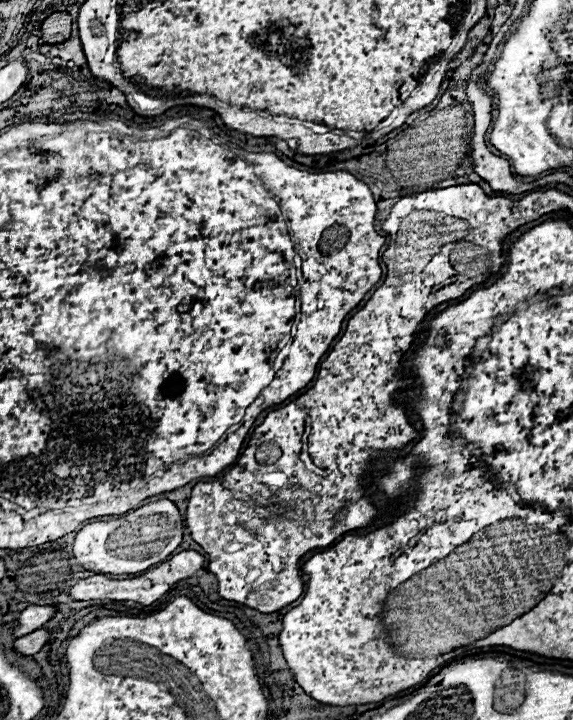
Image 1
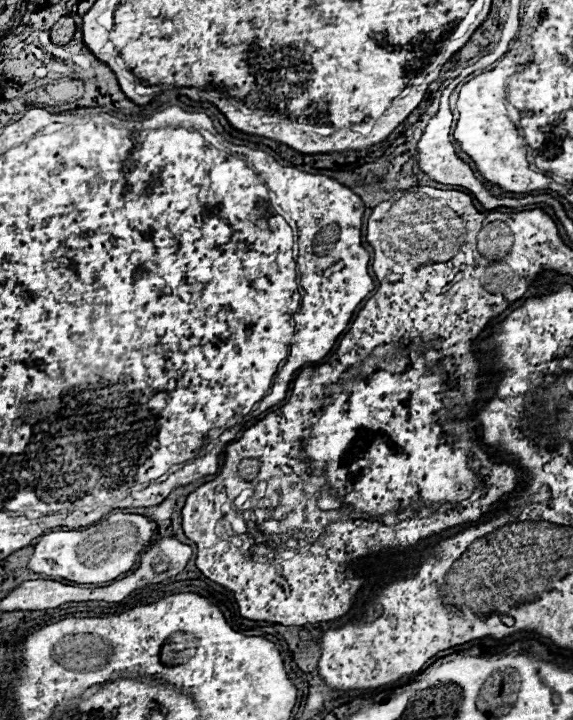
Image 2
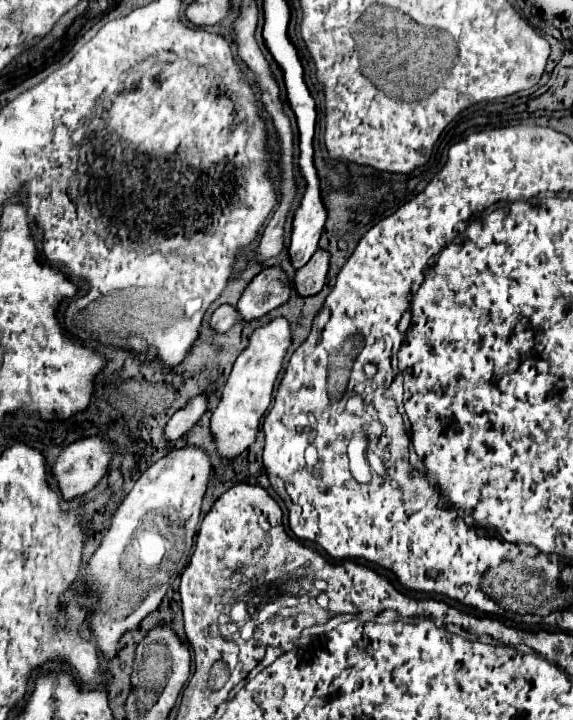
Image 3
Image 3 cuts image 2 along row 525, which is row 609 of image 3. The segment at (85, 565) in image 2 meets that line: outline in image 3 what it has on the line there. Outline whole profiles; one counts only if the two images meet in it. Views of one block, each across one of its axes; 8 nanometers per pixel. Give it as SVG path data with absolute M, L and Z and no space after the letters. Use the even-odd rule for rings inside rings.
M200 446L174 448L164 458L154 462L136 480L134 488L116 510L110 530L106 532L100 548L94 552L86 570L82 572L90 592L94 592L94 596L98 598L98 604L94 606L94 614L90 616L90 622L96 632L96 646L98 650L104 652L106 658L112 658L116 654L118 640L126 630L136 628L144 616L148 616L158 608L172 580L176 580L176 576L188 564L196 526L200 522L200 504L206 494L210 474L212 474L212 462L206 450L202 450Z

